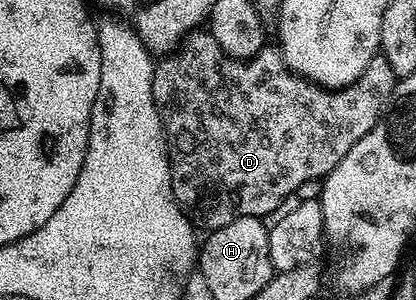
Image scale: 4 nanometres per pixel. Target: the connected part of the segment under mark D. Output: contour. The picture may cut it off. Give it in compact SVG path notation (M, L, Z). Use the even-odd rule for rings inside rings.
M209 32L188 34L178 47L177 52L164 57L156 65L155 75L151 81L153 84L153 100L157 104L160 116L163 118L163 132L167 135L167 156L171 160L171 191L176 202L183 207L184 211L196 223L204 222L207 228L224 226L241 216L266 219L267 214L272 213L271 215L274 215L280 209L278 206L294 190L301 189L306 182L311 182L314 178L316 180L326 178L330 170L337 168L337 164L345 156L345 152L349 152L349 148L353 148L353 144L357 144L357 140L361 140L361 136L365 136L365 132L369 132L375 127L377 120L387 108L387 101L391 98L396 81L393 68L389 68L389 64L382 56L376 56L369 64L369 68L365 68L365 72L361 72L361 76L356 82L350 82L348 86L338 88L324 88L294 74L283 63L283 53L274 45L264 45L263 49L258 50L252 58L240 60L229 57L221 48L221 44L217 44L217 40Z

